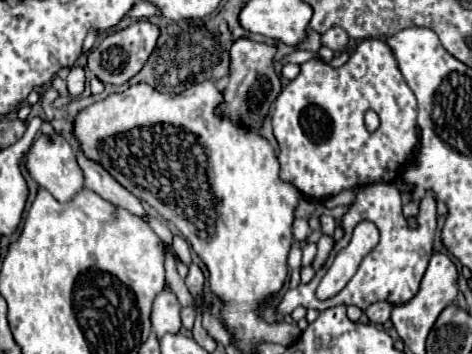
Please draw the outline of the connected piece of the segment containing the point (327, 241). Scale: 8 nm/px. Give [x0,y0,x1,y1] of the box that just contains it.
[313,233,335,271]

